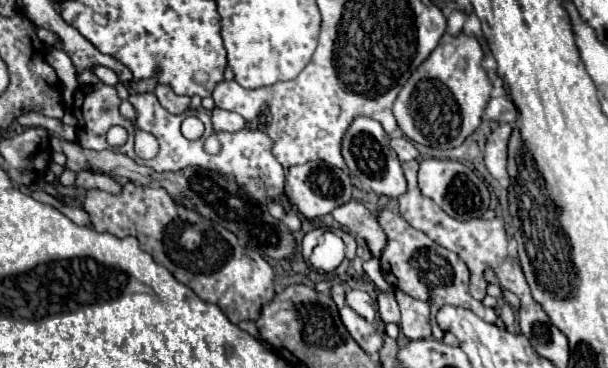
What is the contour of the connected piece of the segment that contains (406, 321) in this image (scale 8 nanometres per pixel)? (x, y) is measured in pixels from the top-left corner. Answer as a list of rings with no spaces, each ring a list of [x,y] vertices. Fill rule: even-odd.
[[[396,290],[396,302],[400,306],[400,330],[410,340],[430,338],[430,306],[422,300],[416,300],[400,290]]]

